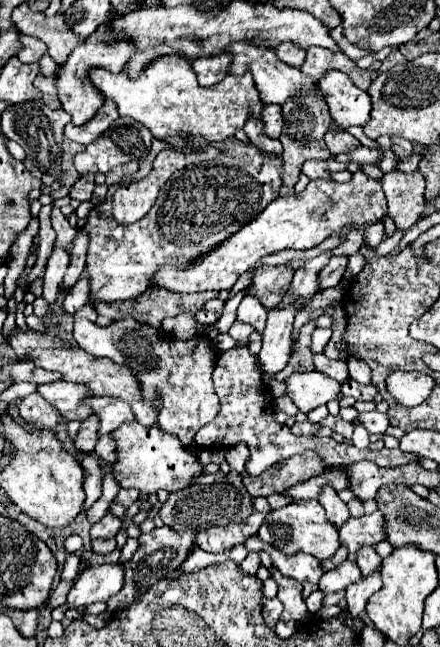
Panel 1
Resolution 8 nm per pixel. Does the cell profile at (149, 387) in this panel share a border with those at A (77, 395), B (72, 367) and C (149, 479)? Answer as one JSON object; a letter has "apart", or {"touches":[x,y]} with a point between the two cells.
{"A":"apart","B":{"touches":[133,376]},"C":{"touches":[171,434]}}

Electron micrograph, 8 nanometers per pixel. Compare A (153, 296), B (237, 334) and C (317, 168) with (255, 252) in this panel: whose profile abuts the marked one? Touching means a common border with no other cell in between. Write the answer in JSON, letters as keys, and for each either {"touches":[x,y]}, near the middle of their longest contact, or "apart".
{"A":{"touches":[183,292]},"B":"apart","C":{"touches":[321,178]}}

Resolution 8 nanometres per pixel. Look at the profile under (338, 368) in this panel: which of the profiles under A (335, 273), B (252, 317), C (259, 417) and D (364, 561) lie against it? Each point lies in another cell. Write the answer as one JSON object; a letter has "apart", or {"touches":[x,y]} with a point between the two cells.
{"A":"apart","B":"apart","C":"apart","D":"apart"}

